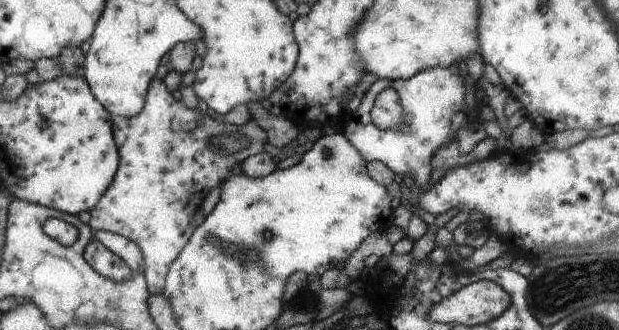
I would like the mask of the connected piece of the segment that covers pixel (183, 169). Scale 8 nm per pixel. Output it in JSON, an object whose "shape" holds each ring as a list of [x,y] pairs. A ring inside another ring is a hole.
{"shape":[[[154,79],[149,86],[146,102],[144,105],[144,110],[141,110],[141,113],[138,116],[132,118],[122,118],[121,116],[105,112],[106,117],[111,122],[111,127],[113,130],[113,137],[115,143],[118,147],[118,154],[120,157],[120,162],[118,165],[117,173],[111,182],[111,185],[105,190],[105,193],[101,196],[101,199],[96,203],[93,209],[90,210],[91,220],[89,220],[88,226],[93,231],[106,231],[109,233],[114,233],[128,240],[131,240],[134,244],[137,244],[137,247],[140,249],[142,253],[142,258],[144,261],[145,274],[148,275],[146,280],[146,284],[150,294],[153,295],[163,295],[165,289],[165,282],[168,278],[169,268],[173,265],[173,262],[180,256],[180,253],[183,251],[183,248],[187,245],[187,242],[191,239],[191,236],[194,232],[194,227],[191,225],[191,221],[193,220],[194,214],[196,214],[202,206],[205,197],[207,194],[215,187],[219,186],[219,183],[225,178],[227,178],[227,174],[235,165],[241,165],[247,158],[250,158],[252,155],[257,155],[264,151],[263,144],[267,143],[265,132],[257,125],[255,120],[250,120],[248,124],[244,126],[236,126],[229,125],[214,120],[210,118],[207,114],[201,112],[199,108],[197,110],[191,110],[187,108],[182,101],[177,101],[173,98],[172,94],[169,93],[164,86],[163,80]],[[238,133],[239,135],[243,135],[246,139],[246,148],[236,151],[233,153],[228,153],[227,151],[214,151],[210,143],[212,139],[216,137],[223,137],[226,135],[233,135]]]}

